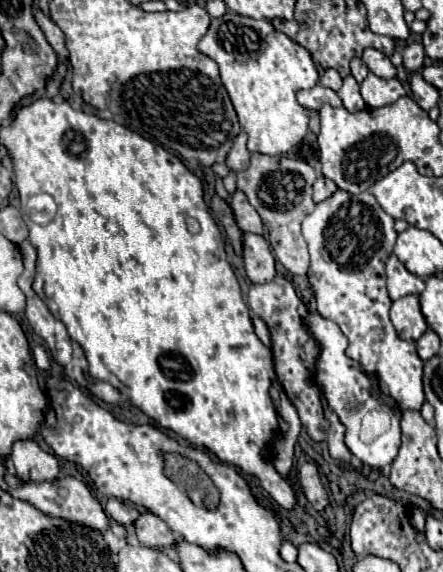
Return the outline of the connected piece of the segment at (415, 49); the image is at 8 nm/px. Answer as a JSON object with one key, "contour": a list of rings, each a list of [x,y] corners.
{"contour":[[[413,42],[403,50],[403,68],[407,72],[419,70],[423,66],[423,60],[425,60],[425,52],[423,52],[423,46],[419,42]]]}

